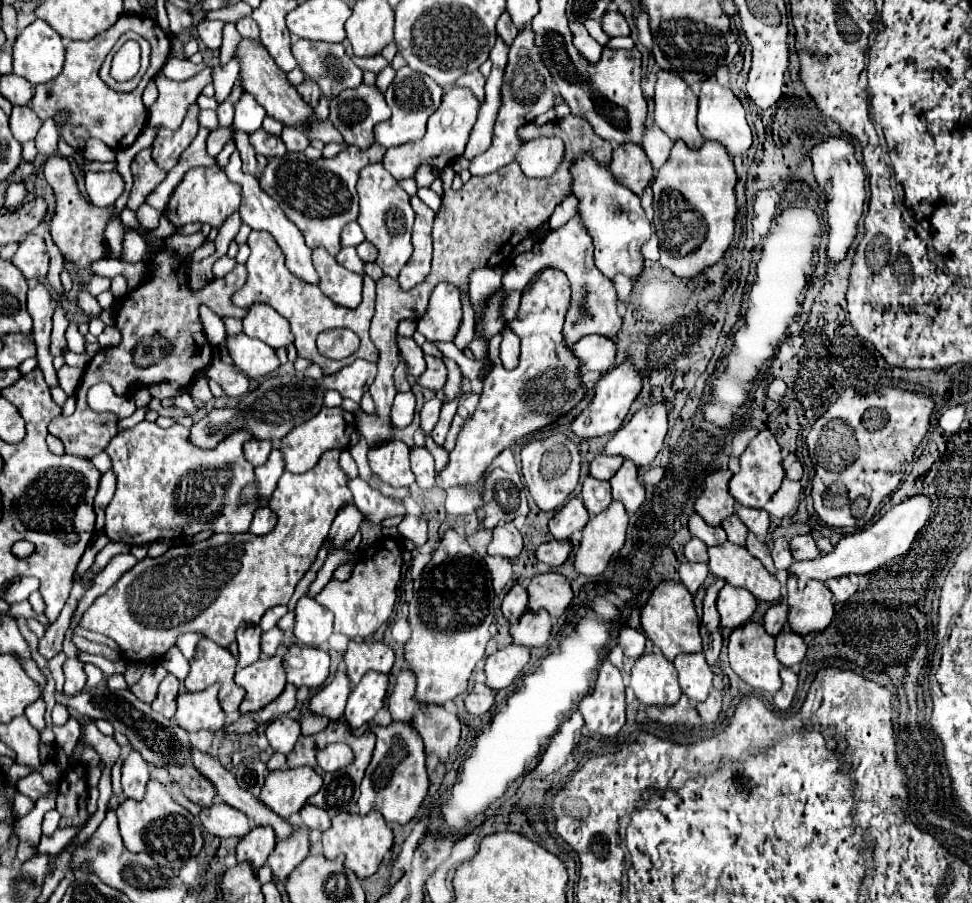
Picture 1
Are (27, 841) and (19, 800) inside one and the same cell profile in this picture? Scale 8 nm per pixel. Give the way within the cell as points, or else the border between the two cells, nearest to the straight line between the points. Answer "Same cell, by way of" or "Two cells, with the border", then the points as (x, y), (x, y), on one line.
Two cells, with the border (15, 819), (19, 819), (21, 817), (26, 816), (35, 807), (35, 803)

